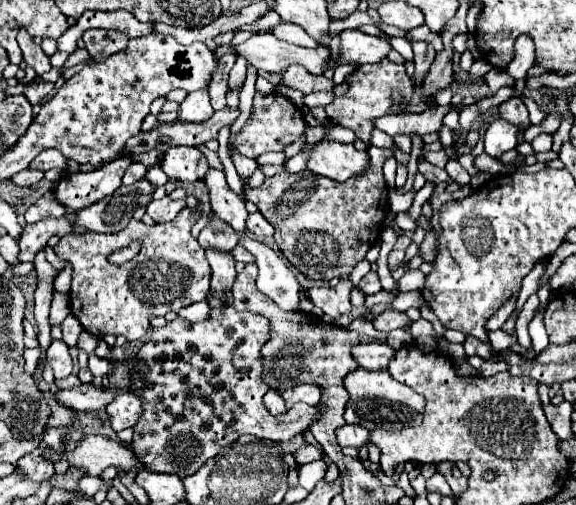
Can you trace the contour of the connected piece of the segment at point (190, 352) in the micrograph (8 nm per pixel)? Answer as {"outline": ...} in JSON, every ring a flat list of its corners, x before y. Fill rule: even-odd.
{"outline":[[232,305,226,309,210,309,210,317,206,321,190,323,186,319,174,319,166,323,166,327,152,329,144,341,144,345,124,359,126,367,130,369,132,377,140,377,144,381,142,393,138,395,142,399,142,415,138,423,134,425,134,437,132,437,132,451,140,461,144,461,144,467,154,473,176,473,178,477,186,477,196,473,208,459,216,457,216,453,224,447,236,441,242,435,254,435,258,439,268,441,288,441,298,433,304,433,310,423,318,417,318,407,302,405,298,409,288,409,288,415,274,417,264,405,263,396,269,390,269,386,262,381,262,357,260,349,270,337,270,321,258,313,252,311,236,311],[174,437,192,437,198,441,198,447,194,447,194,459,188,457,188,463,176,463,172,461,172,439]]}

